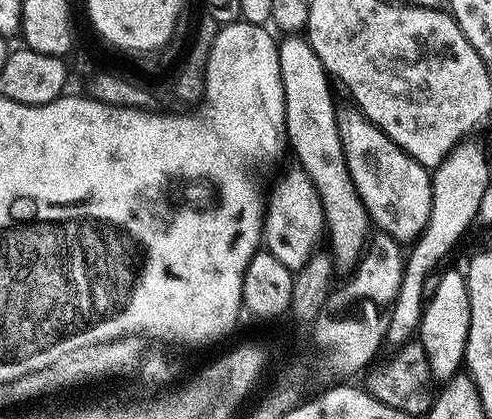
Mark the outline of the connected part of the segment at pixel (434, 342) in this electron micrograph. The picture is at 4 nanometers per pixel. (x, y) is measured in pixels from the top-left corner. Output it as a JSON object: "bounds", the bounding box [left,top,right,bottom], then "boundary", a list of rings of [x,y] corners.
{"bounds":[418,270,470,384],"boundary":[[[448,270],[439,277],[438,288],[435,289],[434,296],[427,299],[424,313],[420,316],[418,346],[426,356],[433,383],[443,384],[461,373],[465,365],[464,353],[470,332],[470,296],[468,283],[461,271],[459,274],[456,270]]]}

